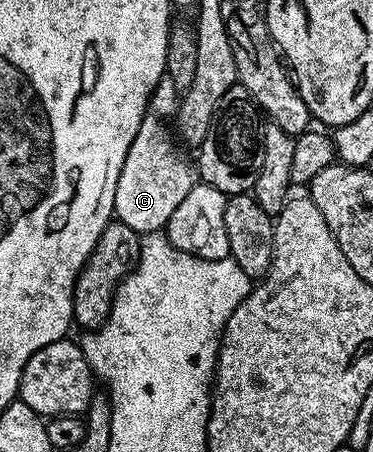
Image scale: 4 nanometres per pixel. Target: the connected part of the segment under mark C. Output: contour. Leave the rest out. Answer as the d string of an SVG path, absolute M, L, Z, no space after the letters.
M153 114L145 115L139 126L139 134L135 134L135 142L131 142L131 146L127 150L127 158L123 158L123 170L119 174L119 182L115 186L113 211L116 219L131 226L131 230L135 230L139 234L160 233L168 225L171 214L175 214L179 202L183 202L183 198L187 198L187 194L191 194L193 187L199 183L199 173L196 167L191 163L190 157L188 160L177 149L178 141L171 128L170 132L168 126L159 117L153 116Z

